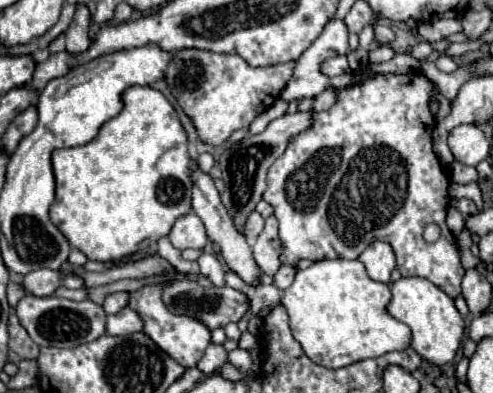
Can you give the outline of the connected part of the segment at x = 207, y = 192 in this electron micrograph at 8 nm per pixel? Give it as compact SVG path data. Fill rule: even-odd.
M194 169L192 171L192 211L202 219L204 227L206 227L206 233L208 233L208 239L216 245L220 245L220 251L222 251L222 257L224 261L230 265L230 269L240 275L248 285L258 285L258 265L254 265L254 257L252 257L252 249L246 241L246 237L242 233L238 233L238 229L234 229L234 223L230 221L230 215L226 213L226 207L222 205L220 201L220 193L218 189L214 187L214 181L208 173L200 171L200 169Z

